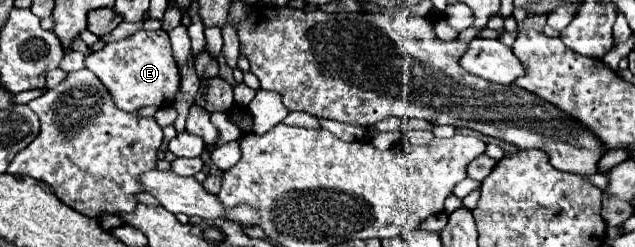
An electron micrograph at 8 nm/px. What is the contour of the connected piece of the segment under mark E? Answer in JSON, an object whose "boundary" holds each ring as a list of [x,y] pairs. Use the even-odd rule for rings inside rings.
{"boundary":[[[140,30],[130,38],[110,42],[104,46],[104,50],[86,56],[86,68],[102,80],[114,104],[124,112],[134,112],[142,106],[160,108],[172,104],[176,94],[180,92],[180,66],[174,60],[170,38],[164,30]]]}

